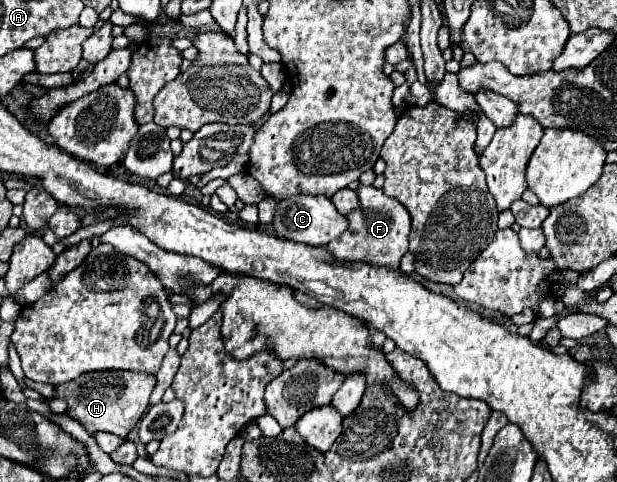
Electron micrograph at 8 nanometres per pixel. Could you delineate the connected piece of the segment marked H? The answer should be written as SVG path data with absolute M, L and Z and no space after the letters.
M100 370L82 374L78 380L72 380L70 384L56 386L56 398L64 398L68 402L68 416L78 420L90 434L104 430L120 438L126 438L126 434L146 412L154 384L154 374L134 370Z

